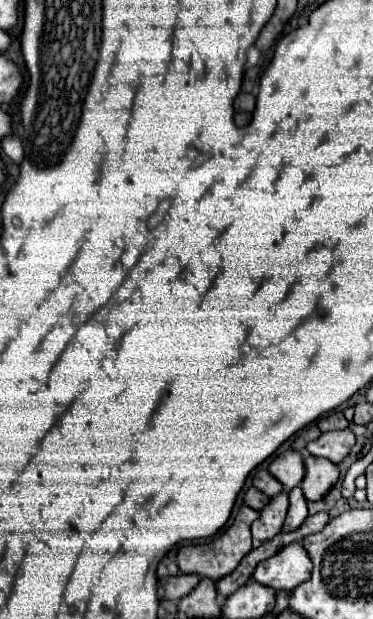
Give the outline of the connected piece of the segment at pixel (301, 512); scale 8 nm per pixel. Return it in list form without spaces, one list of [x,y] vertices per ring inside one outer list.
[[[299,486],[289,490],[289,512],[283,526],[283,532],[291,532],[301,526],[301,522],[307,518],[307,500]]]

